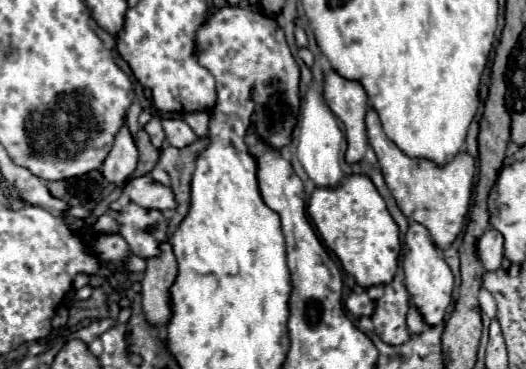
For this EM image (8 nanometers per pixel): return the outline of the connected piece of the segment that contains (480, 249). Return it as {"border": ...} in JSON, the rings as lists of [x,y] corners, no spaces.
{"border":[[[489,228],[477,242],[477,254],[487,270],[497,270],[503,264],[503,236]]]}

